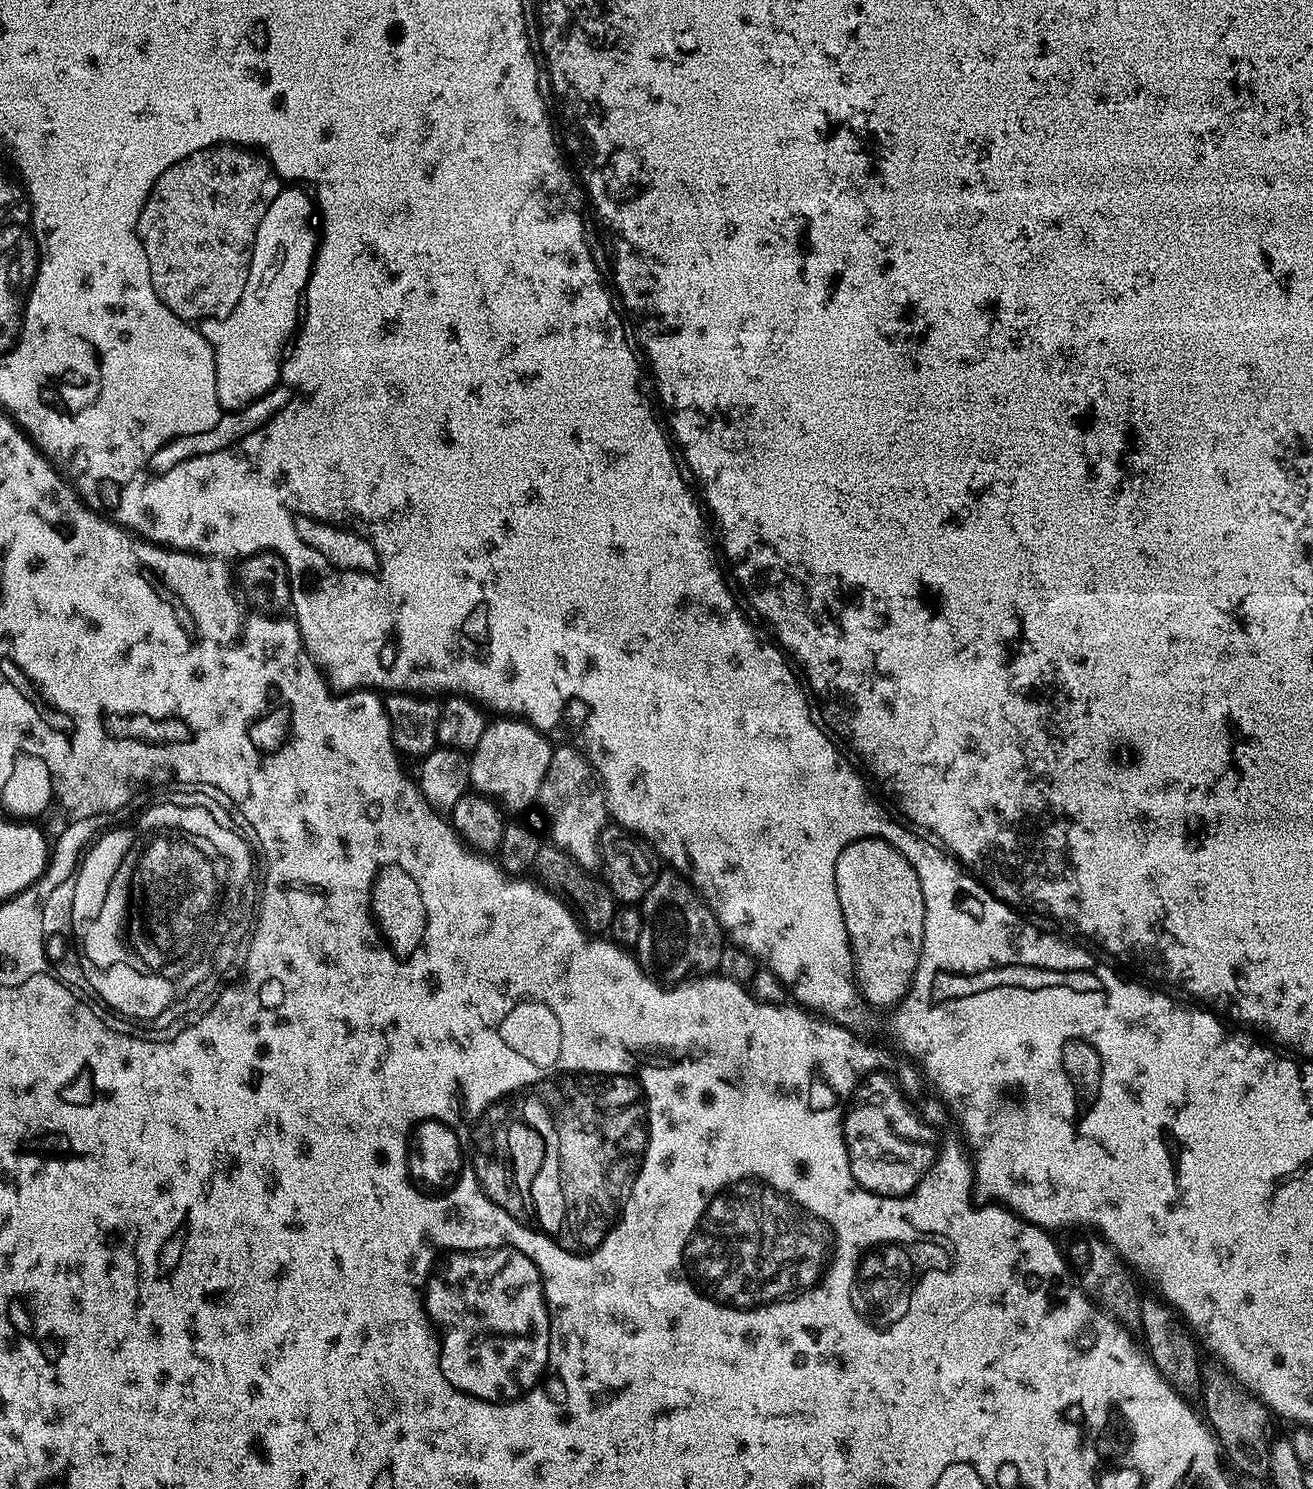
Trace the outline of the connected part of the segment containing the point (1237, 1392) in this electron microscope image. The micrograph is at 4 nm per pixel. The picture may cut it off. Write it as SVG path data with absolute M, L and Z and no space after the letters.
M1205 1363L1202 1368L1203 1415L1206 1417L1207 1423L1213 1432L1216 1430L1220 1431L1224 1443L1231 1447L1231 1452L1234 1453L1236 1461L1242 1462L1246 1460L1246 1452L1259 1454L1265 1449L1266 1443L1270 1441L1270 1435L1268 1435L1270 1410L1257 1396L1253 1396L1233 1376L1225 1372L1219 1363L1208 1363Z

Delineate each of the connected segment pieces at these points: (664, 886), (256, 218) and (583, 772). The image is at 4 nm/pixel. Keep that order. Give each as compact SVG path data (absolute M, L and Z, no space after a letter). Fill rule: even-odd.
M664 870L659 873L650 886L648 893L639 905L642 917L642 934L638 934L638 942L634 955L640 964L640 969L647 976L655 978L665 986L675 986L685 982L695 981L701 976L711 976L719 969L722 962L722 950L726 946L723 928L716 920L716 915L708 909L699 892L692 887L685 877L675 870Z
M227 142L198 150L160 175L150 190L136 230L148 262L149 283L157 294L162 294L165 308L181 321L199 322L230 314L238 306L250 274L258 222L262 222L262 214L266 214L281 187L282 181L267 155Z
M567 742L553 747L550 766L536 795L536 804L548 823L551 843L573 856L584 869L599 869L602 864L600 835L609 823L610 813L604 800L604 785L583 752Z

